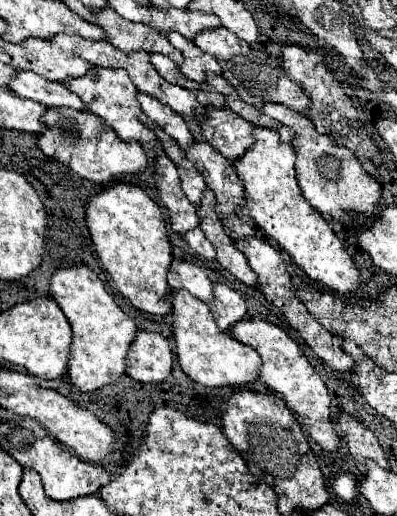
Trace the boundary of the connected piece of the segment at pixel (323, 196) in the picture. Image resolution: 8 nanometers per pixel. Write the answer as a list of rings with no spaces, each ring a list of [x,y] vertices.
[[[265,103],[261,111],[267,117],[273,117],[287,125],[295,133],[293,149],[297,153],[295,169],[297,169],[297,183],[303,191],[303,197],[307,203],[317,209],[323,215],[331,215],[333,219],[339,221],[351,221],[355,213],[363,219],[373,219],[377,213],[377,203],[379,203],[379,189],[381,185],[367,175],[367,171],[357,163],[353,151],[347,147],[337,145],[331,137],[317,133],[317,129],[311,125],[311,121],[287,105],[281,103]]]

